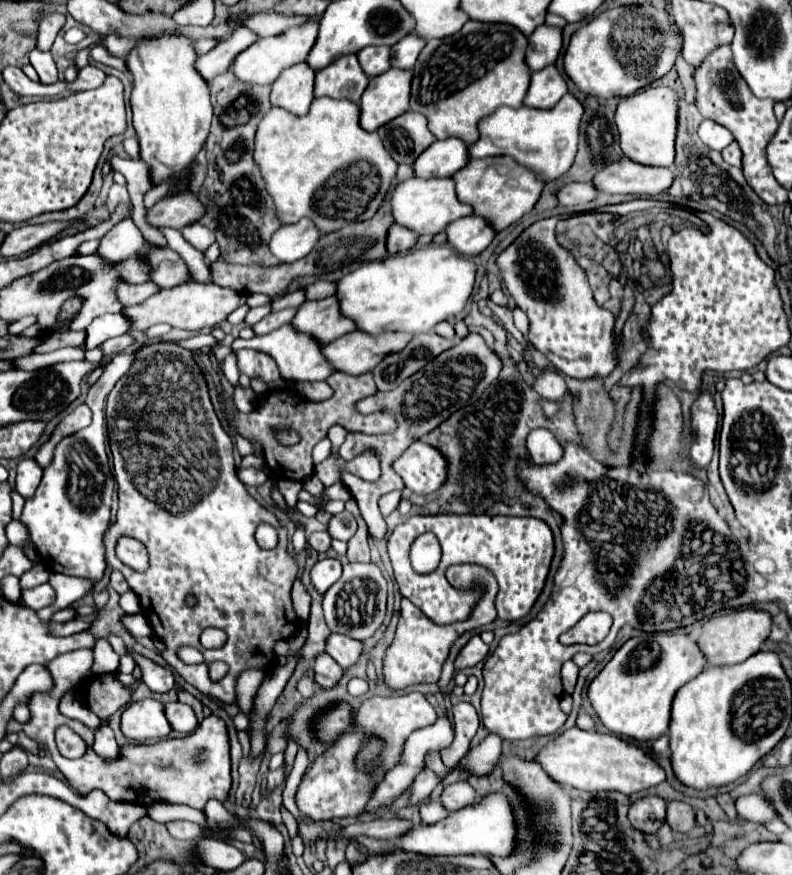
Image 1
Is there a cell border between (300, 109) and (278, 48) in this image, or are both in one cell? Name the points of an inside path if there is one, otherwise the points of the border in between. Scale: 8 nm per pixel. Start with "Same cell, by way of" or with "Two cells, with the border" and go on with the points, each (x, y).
Two cells, with the border (271, 85), (278, 79), (284, 69), (305, 62)

